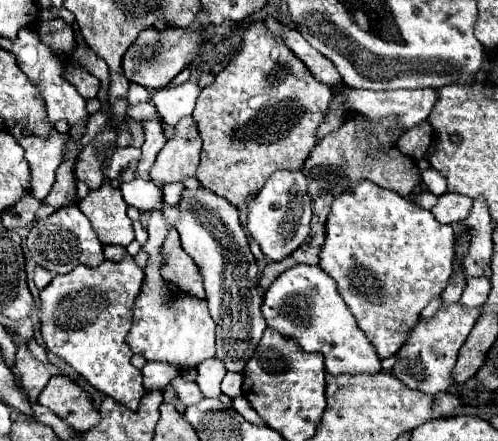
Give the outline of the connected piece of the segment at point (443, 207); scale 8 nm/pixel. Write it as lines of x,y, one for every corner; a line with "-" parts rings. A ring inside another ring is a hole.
443,194
439,196
439,202
431,212
441,224
455,224
469,216
471,206
473,206
473,200
469,200
463,194

